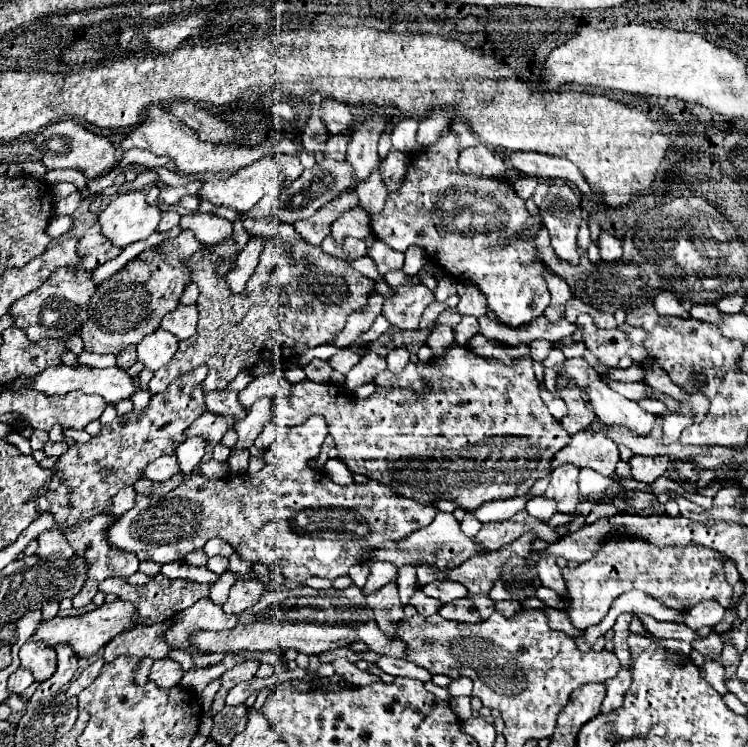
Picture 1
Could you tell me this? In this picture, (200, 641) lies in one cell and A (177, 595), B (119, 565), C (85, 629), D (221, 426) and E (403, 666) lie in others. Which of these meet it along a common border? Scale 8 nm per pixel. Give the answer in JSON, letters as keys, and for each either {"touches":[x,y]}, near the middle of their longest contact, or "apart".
{"A":"apart","B":"apart","C":"apart","D":"apart","E":{"touches":[393,657]}}

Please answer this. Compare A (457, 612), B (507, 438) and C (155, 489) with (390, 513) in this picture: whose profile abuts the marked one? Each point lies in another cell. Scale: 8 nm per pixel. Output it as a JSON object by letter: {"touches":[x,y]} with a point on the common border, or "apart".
{"A":"apart","B":{"touches":[399,494]},"C":{"touches":[163,495]}}

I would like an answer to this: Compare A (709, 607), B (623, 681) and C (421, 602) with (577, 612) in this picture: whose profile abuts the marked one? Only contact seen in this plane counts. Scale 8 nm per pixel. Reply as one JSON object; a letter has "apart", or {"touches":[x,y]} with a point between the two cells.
{"A":{"touches":[704,600]},"B":"apart","C":"apart"}

